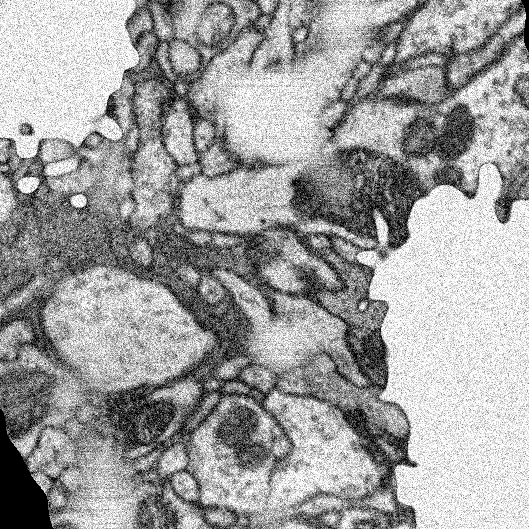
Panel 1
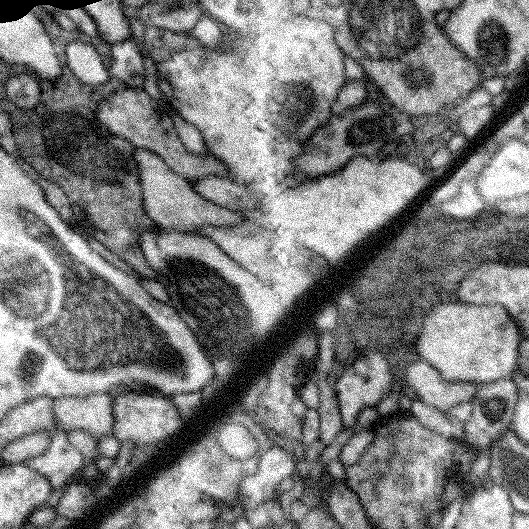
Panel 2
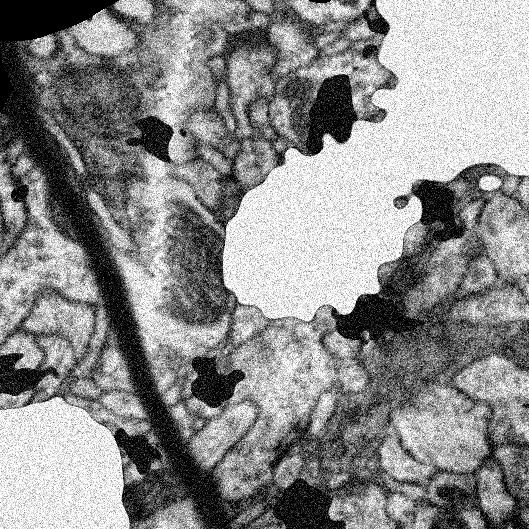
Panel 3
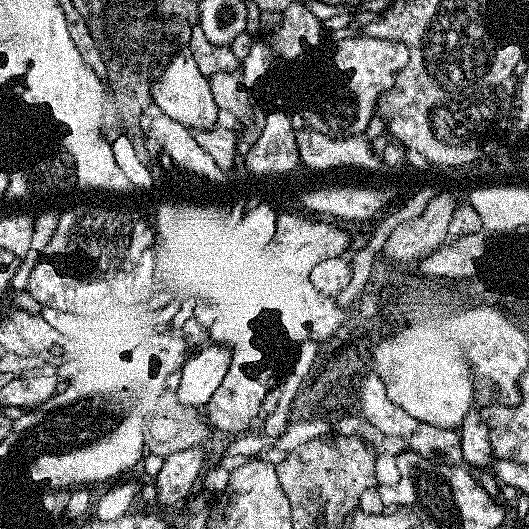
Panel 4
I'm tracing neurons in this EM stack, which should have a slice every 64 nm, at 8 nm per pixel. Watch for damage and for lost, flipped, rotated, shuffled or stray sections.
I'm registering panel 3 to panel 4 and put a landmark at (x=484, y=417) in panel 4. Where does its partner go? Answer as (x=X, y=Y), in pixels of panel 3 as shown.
(x=496, y=454)

